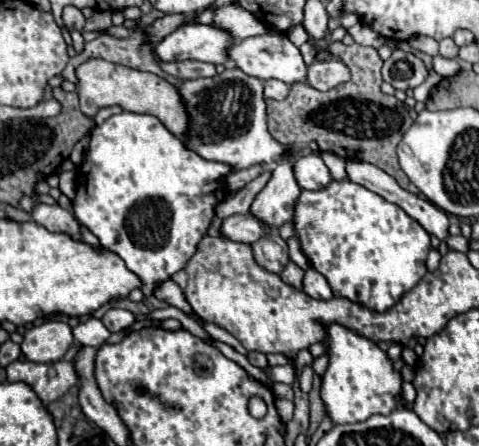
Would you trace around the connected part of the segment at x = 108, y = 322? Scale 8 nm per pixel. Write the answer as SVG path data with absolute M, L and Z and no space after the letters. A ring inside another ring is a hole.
M109 309L109 311L101 317L103 325L105 325L111 333L117 333L117 331L127 329L127 327L133 323L133 319L135 319L133 313L125 311L125 309Z

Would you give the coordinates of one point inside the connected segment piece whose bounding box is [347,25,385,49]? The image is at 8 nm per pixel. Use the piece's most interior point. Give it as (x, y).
(362, 34)

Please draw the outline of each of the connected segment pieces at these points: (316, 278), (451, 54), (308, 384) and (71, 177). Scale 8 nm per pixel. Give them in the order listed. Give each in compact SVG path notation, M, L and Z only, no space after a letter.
M307 269L307 271L305 271L303 291L305 291L309 297L313 297L313 299L331 299L331 297L333 297L327 279L325 279L321 273L317 273L315 269Z
M445 37L439 41L439 55L447 57L447 59L455 59L457 51L459 51L459 47L455 45L455 41L451 37Z
M306 366L300 373L298 378L299 387L301 391L308 393L312 388L312 380L314 371L311 368L312 366Z
M71 171L59 173L59 189L63 195L73 199L75 197L75 173L71 173Z

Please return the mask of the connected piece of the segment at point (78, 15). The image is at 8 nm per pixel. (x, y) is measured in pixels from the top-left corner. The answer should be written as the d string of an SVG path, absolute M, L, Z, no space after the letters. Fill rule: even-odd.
M73 5L63 7L63 15L61 15L61 17L63 17L63 23L65 23L67 29L77 29L77 31L81 31L83 25L85 25L83 13L81 13L77 7L73 7Z

